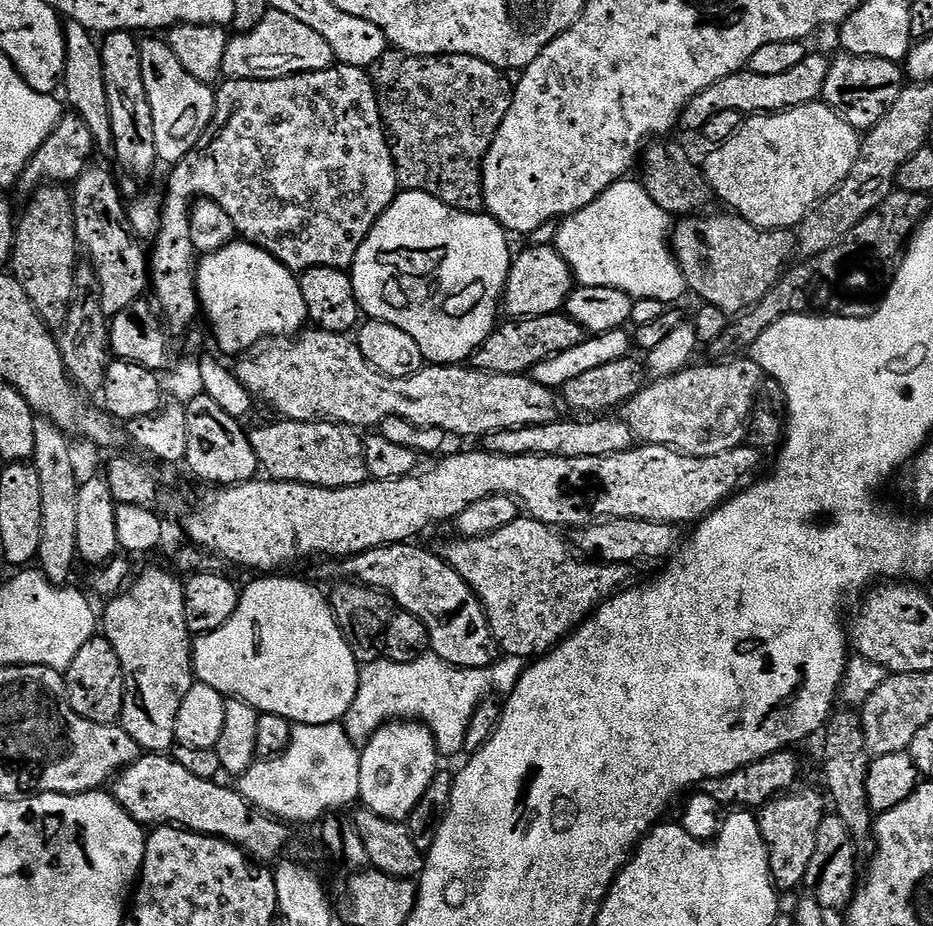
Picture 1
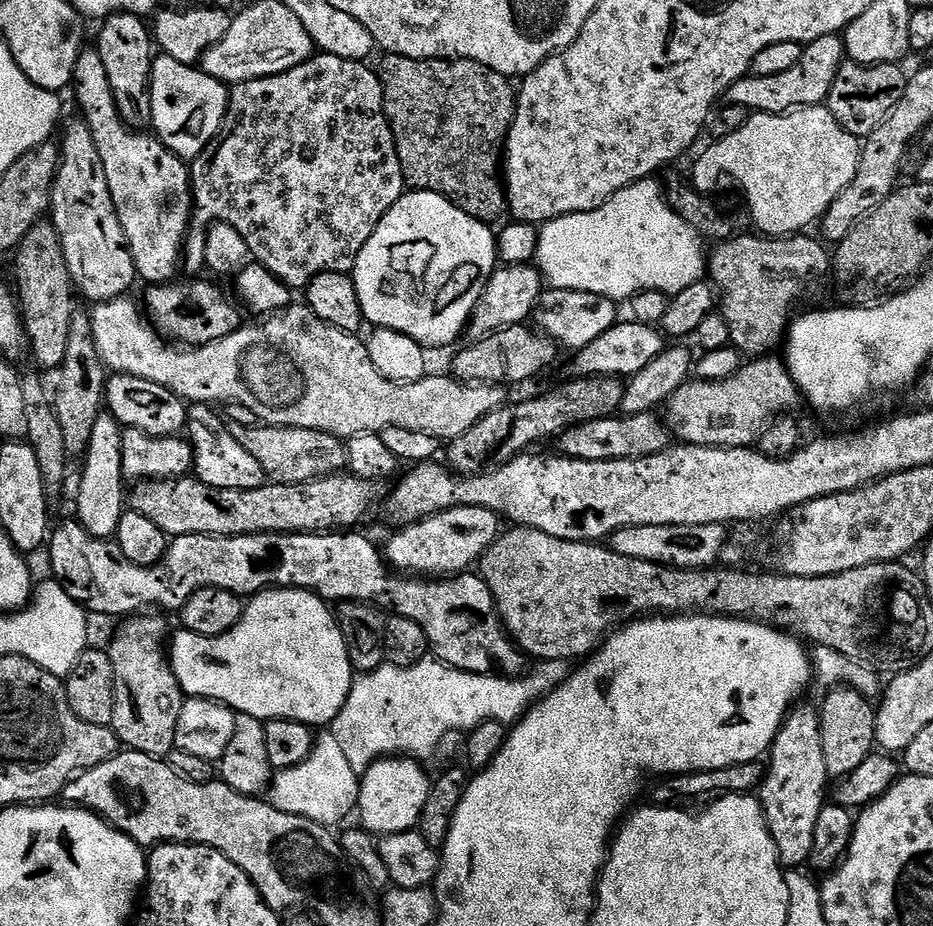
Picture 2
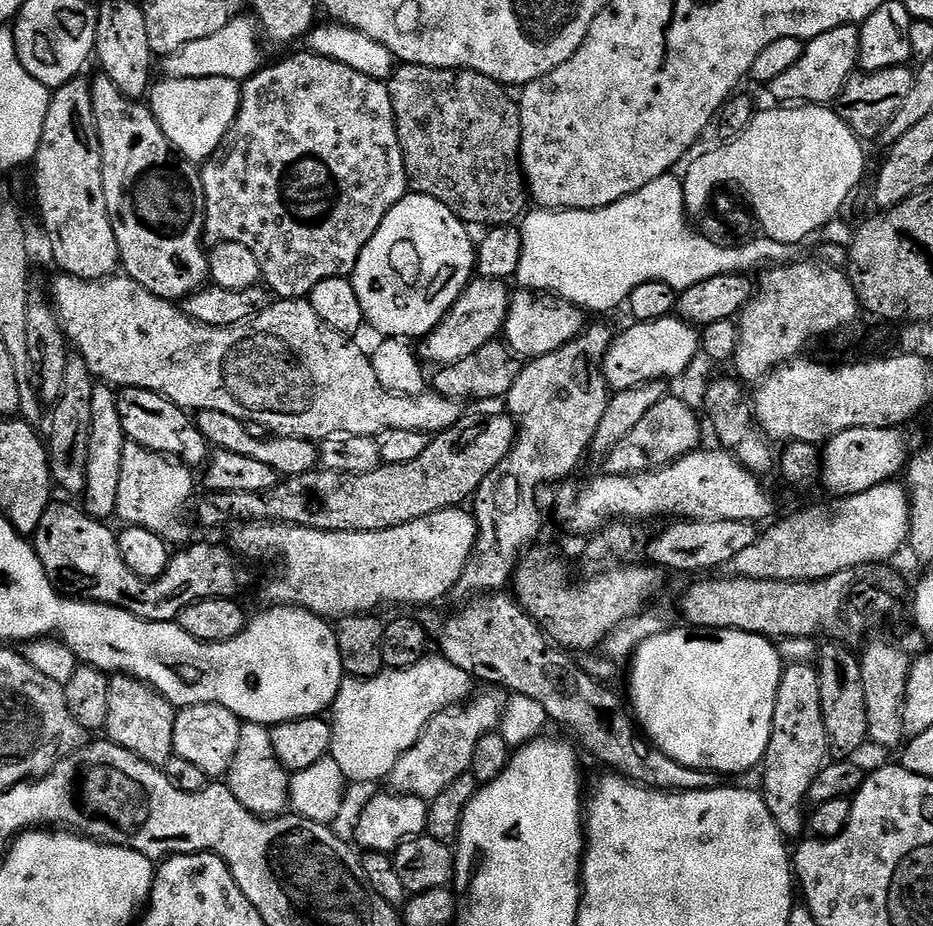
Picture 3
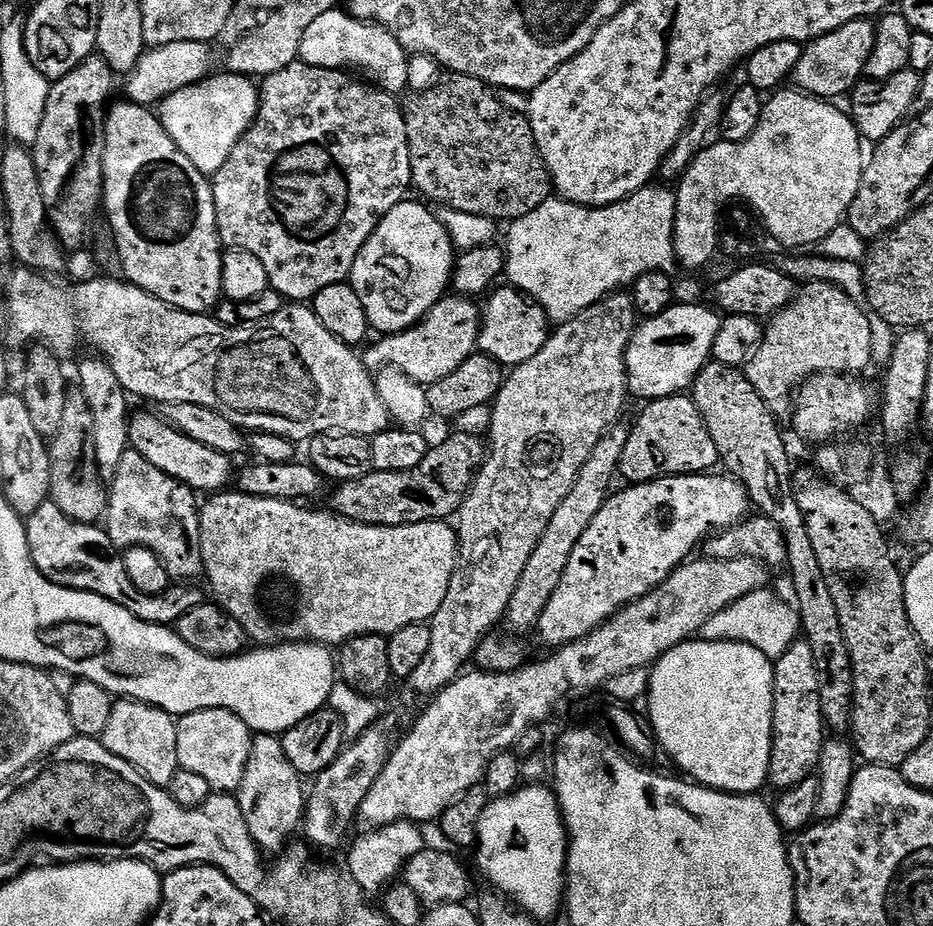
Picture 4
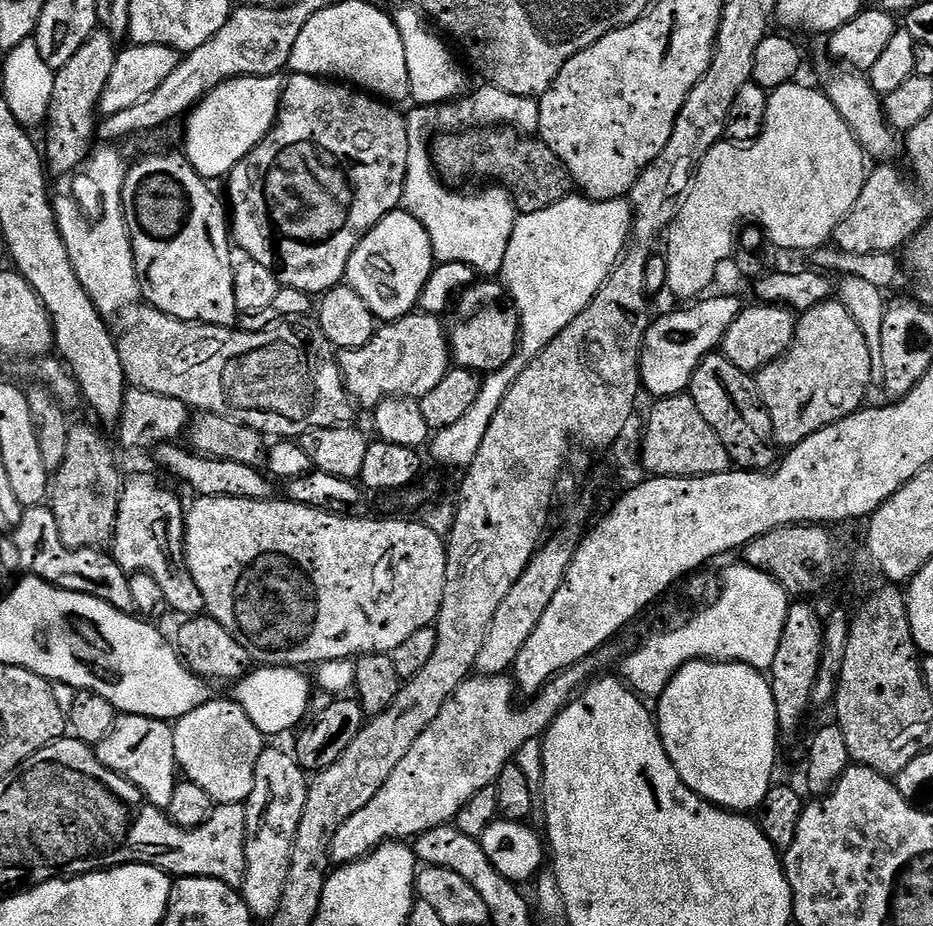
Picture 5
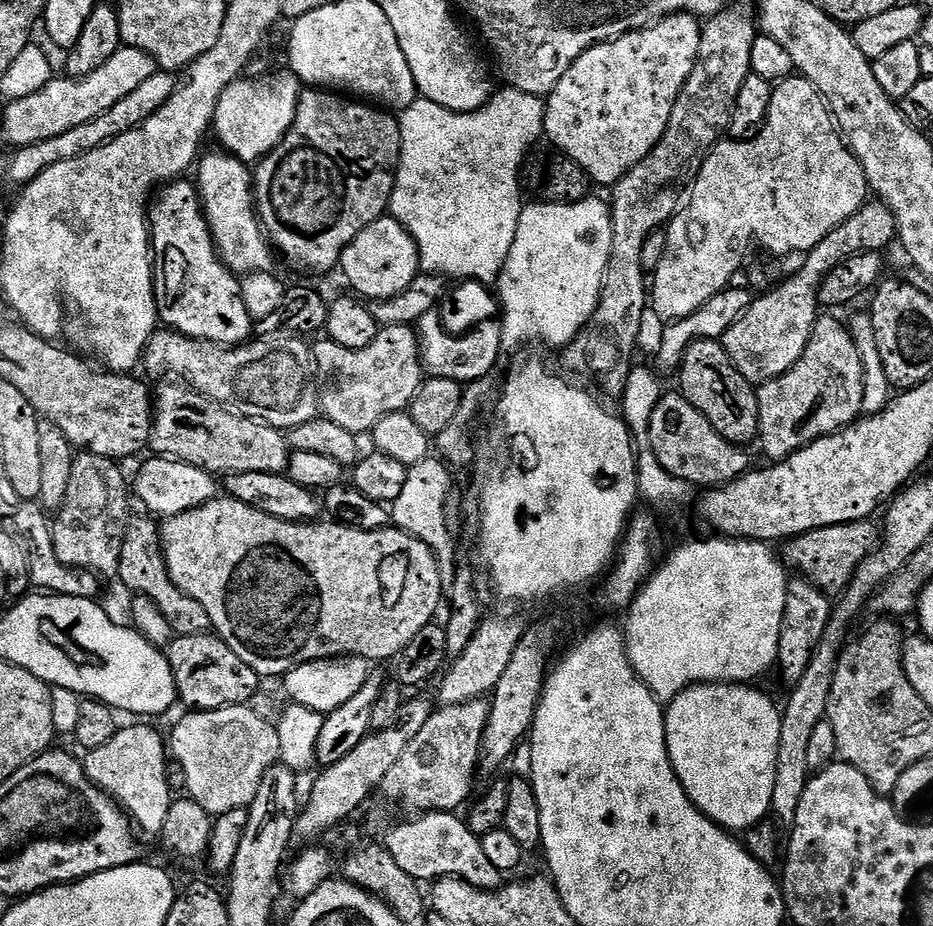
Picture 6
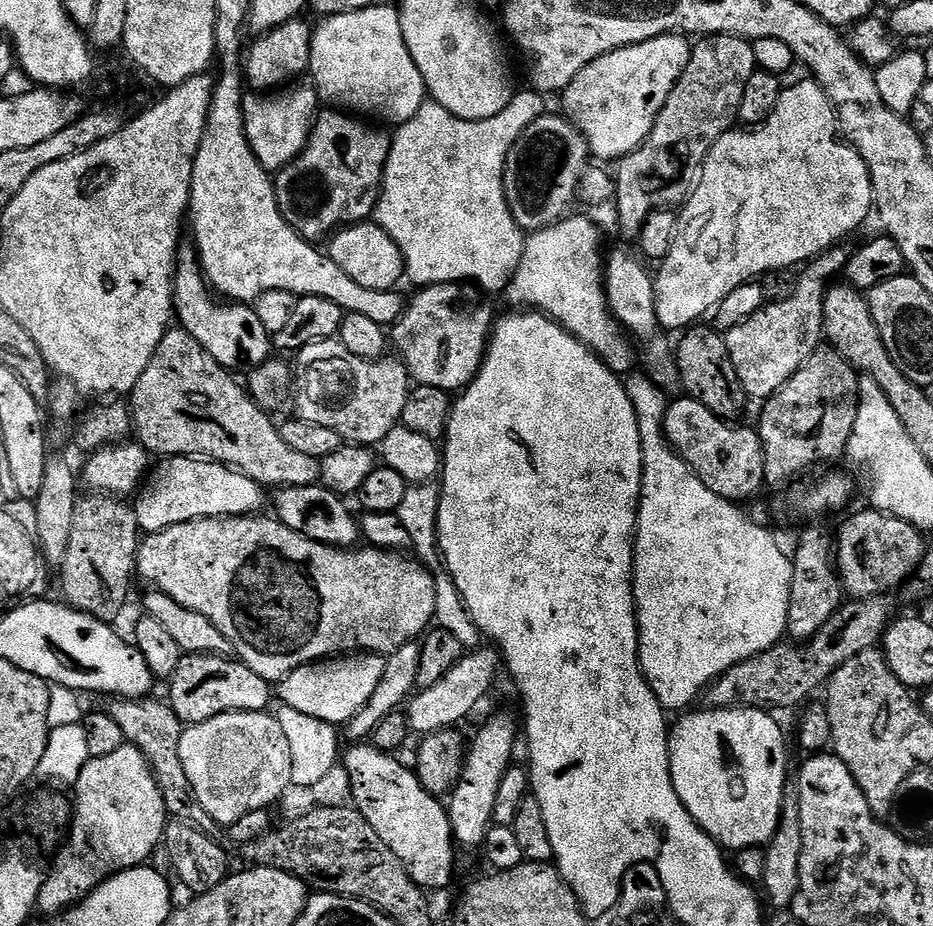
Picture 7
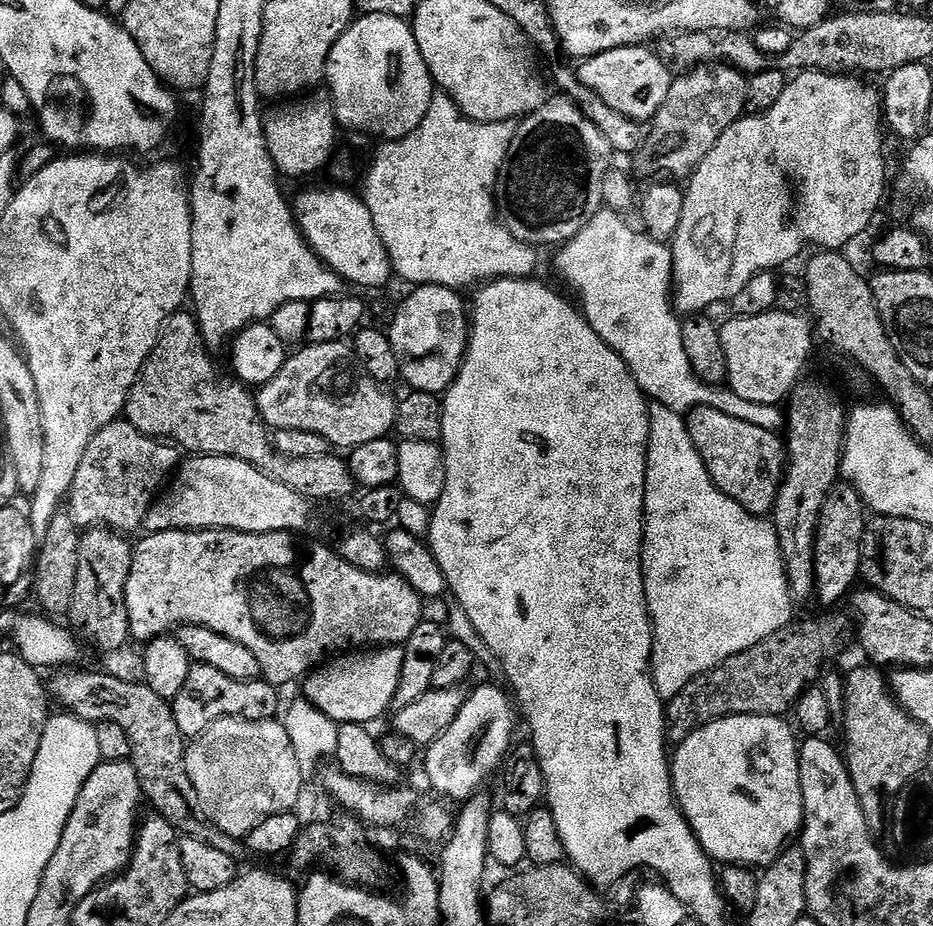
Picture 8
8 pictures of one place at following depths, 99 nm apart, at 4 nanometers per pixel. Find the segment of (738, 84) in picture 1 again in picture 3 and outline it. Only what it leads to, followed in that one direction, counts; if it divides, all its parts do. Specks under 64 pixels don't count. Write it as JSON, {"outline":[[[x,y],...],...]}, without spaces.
{"outline":[[[843,24],[818,38],[807,41],[802,58],[786,74],[774,78],[770,92],[777,105],[799,106],[802,104],[831,105],[839,101],[846,82],[857,71],[860,63],[860,30],[855,24]]]}

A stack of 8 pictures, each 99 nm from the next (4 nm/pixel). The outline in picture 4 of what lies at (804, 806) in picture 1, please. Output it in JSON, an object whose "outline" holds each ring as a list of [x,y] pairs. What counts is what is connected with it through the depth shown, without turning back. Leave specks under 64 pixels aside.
{"outline":[[[803,638],[796,639],[786,654],[774,662],[774,702],[772,703],[772,749],[768,778],[776,790],[793,788],[813,775],[820,767],[820,755],[824,749],[826,725],[822,714],[822,702],[818,694],[818,666],[814,662],[814,650]]]}

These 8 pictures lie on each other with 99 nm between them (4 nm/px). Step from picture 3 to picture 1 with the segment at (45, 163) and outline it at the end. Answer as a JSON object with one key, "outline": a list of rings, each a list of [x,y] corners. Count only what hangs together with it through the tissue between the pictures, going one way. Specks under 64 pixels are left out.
{"outline":[[[89,166],[84,173],[71,185],[72,205],[74,206],[74,226],[76,227],[76,239],[88,251],[87,259],[92,269],[98,274],[100,283],[100,297],[102,298],[102,310],[105,316],[111,318],[126,306],[134,306],[149,291],[150,288],[150,256],[128,223],[126,200],[120,197],[120,188],[116,180],[104,168]]]}

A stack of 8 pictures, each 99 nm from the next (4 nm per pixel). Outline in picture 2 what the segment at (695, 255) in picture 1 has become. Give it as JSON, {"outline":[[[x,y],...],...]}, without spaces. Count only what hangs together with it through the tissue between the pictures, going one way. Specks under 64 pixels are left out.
{"outline":[[[736,234],[732,236],[729,240],[721,240],[715,245],[716,249],[711,249],[710,255],[706,260],[706,276],[710,281],[713,288],[716,289],[718,293],[718,312],[719,315],[726,318],[726,326],[730,326],[730,344],[734,349],[737,348],[740,352],[745,352],[745,357],[748,358],[760,358],[765,354],[771,353],[773,351],[772,347],[776,343],[779,345],[781,341],[785,339],[786,329],[790,323],[790,317],[793,315],[792,307],[807,294],[808,288],[812,288],[820,279],[825,275],[826,277],[830,272],[830,252],[827,247],[815,235],[812,234],[797,234],[795,236],[785,236],[783,238],[765,238],[763,235],[755,234],[756,236],[741,236],[741,234]]]}

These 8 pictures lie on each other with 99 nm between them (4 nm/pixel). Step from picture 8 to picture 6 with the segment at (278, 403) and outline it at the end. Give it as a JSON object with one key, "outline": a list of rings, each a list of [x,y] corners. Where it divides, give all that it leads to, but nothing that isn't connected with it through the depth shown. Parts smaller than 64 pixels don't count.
{"outline":[[[412,326],[381,327],[374,342],[362,350],[346,350],[338,342],[321,338],[314,344],[314,364],[320,367],[324,383],[324,392],[319,393],[323,415],[357,434],[371,433],[382,418],[405,411],[426,379],[420,338]]]}

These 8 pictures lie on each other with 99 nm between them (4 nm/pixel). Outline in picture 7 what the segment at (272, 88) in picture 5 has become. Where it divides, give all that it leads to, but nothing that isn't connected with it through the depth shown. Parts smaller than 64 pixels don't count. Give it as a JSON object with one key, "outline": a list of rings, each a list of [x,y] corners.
{"outline":[[[296,82],[291,86],[281,87],[279,90],[269,91],[267,94],[248,94],[244,98],[244,133],[248,135],[248,145],[258,162],[266,169],[279,170],[288,165],[295,156],[300,155],[304,144],[312,134],[312,126],[318,115],[318,97],[315,87],[311,83]]]}

